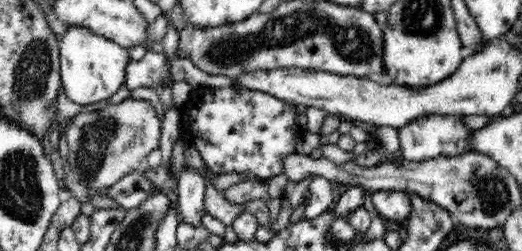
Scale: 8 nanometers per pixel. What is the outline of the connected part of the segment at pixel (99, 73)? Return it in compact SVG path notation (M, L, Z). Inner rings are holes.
M69 27L59 46L61 84L69 100L83 107L92 108L104 103L111 103L118 98L118 87L125 83L126 63L127 60L130 60L125 47L80 27Z

